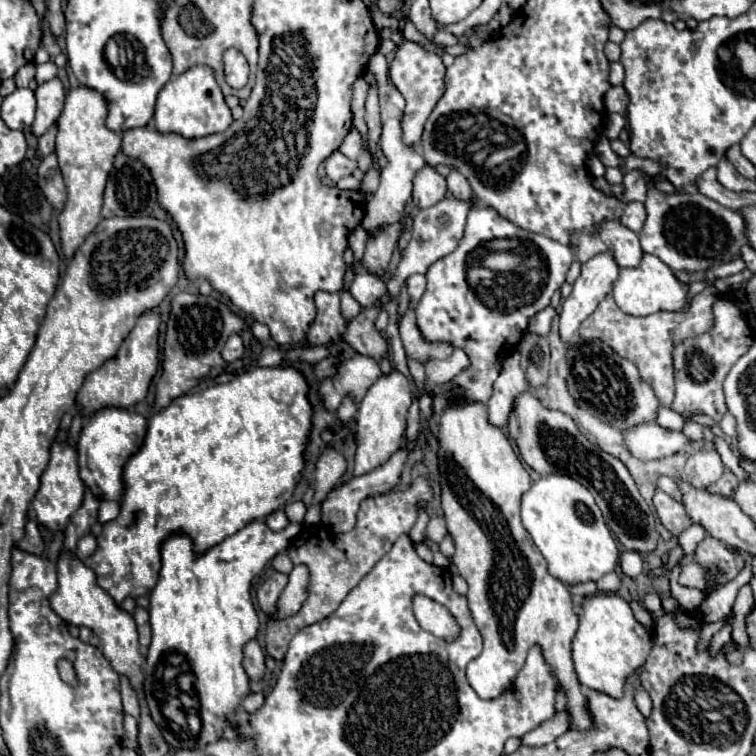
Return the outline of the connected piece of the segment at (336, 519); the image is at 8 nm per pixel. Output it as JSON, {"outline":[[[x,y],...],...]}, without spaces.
{"outline":[[[400,449],[384,465],[376,467],[374,471],[370,471],[370,473],[366,473],[362,477],[354,477],[352,481],[344,483],[340,489],[330,491],[330,495],[322,503],[322,523],[324,525],[334,525],[334,533],[338,533],[338,531],[350,531],[350,527],[354,527],[354,519],[356,519],[358,507],[360,507],[360,501],[366,499],[368,495],[386,493],[386,491],[394,489],[396,483],[400,481],[400,473],[402,473],[402,467],[404,467],[406,459],[408,459],[408,451]]]}

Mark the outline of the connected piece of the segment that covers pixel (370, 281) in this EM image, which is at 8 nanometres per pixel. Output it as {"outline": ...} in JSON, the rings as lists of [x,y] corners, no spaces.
{"outline":[[[362,271],[354,277],[352,285],[350,285],[350,295],[362,305],[362,307],[370,307],[374,305],[382,295],[386,293],[386,283],[382,283],[378,277]]]}

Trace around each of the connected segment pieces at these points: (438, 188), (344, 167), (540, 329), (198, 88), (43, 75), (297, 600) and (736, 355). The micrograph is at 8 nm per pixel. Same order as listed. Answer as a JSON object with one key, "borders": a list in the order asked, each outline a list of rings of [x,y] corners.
{"borders":[[[[422,167],[414,175],[412,183],[412,201],[420,207],[432,207],[446,195],[446,179],[434,171],[434,167]]],[[[340,151],[332,153],[332,155],[326,159],[326,173],[328,173],[328,177],[330,177],[334,183],[336,183],[338,179],[346,177],[346,175],[352,175],[356,167],[358,167],[358,163],[352,161],[352,159],[348,159],[348,157],[344,157]]],[[[546,307],[542,309],[540,313],[536,313],[530,323],[528,323],[528,331],[534,331],[536,335],[548,335],[550,331],[550,323],[552,323],[552,317],[556,315],[556,311],[552,307]]],[[[194,65],[188,71],[170,79],[158,93],[154,125],[162,133],[178,133],[186,139],[206,137],[214,133],[222,133],[232,125],[230,107],[224,101],[220,85],[214,79],[214,71],[208,65]]],[[[46,61],[46,63],[38,65],[38,83],[50,81],[52,77],[56,77],[56,73],[58,73],[58,67],[52,61]]],[[[302,565],[294,567],[290,573],[290,581],[280,595],[276,617],[290,617],[302,607],[306,599],[306,583],[308,583],[308,567]]],[[[724,293],[720,295],[714,305],[714,327],[704,333],[690,339],[684,339],[676,343],[674,347],[674,375],[676,375],[676,397],[672,403],[672,409],[678,413],[706,413],[720,421],[724,413],[728,411],[724,407],[724,393],[722,393],[722,381],[732,369],[732,365],[750,349],[754,343],[754,331],[744,321],[742,311],[732,295]]]]}

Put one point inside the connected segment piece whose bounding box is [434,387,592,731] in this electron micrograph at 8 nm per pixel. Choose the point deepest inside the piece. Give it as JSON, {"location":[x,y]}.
{"location":[516,604]}

